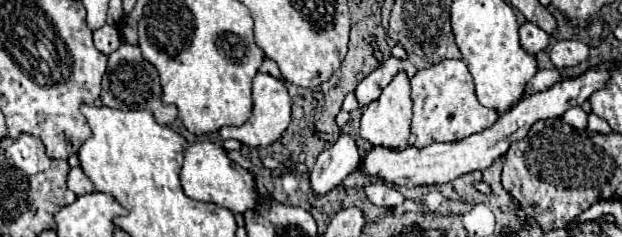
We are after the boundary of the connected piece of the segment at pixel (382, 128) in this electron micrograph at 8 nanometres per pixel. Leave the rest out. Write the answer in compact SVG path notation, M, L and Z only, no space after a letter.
M399 71L391 79L391 83L381 91L381 95L365 107L361 117L361 137L371 141L373 145L403 149L407 147L409 123L411 123L411 85L407 73Z

